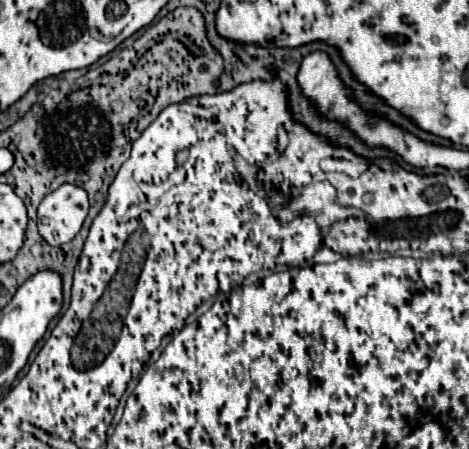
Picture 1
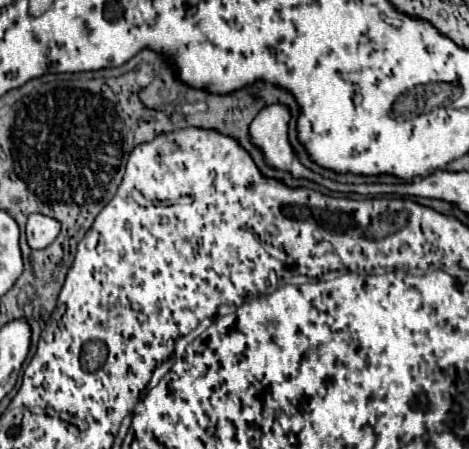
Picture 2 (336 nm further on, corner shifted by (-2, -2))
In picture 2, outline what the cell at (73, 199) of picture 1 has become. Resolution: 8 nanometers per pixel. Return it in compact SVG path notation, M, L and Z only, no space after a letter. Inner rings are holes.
M31 214L31 218L27 220L27 244L33 250L41 250L47 248L59 234L59 222L43 216L43 214Z

